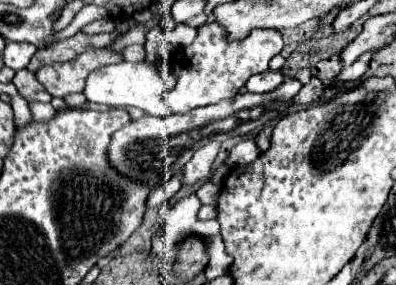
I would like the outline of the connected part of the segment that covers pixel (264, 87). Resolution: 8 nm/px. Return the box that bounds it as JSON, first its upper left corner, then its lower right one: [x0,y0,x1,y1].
[245,71,283,93]

